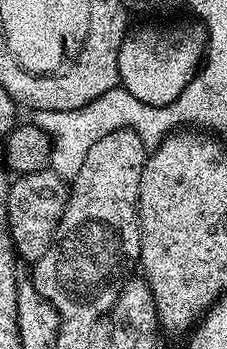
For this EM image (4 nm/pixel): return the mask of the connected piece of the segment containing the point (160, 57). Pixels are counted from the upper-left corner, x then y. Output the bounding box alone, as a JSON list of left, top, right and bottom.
[118,24,206,106]

